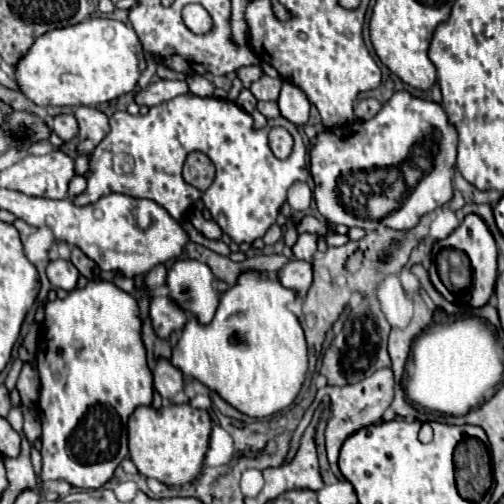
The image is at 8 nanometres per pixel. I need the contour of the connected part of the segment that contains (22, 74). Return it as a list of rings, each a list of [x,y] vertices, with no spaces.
[[[90,18],[84,20],[82,24],[60,28],[54,32],[46,32],[46,36],[40,36],[32,44],[28,54],[18,62],[16,76],[22,94],[32,102],[36,102],[38,106],[50,104],[50,106],[76,108],[76,106],[98,106],[134,92],[138,86],[138,78],[144,70],[146,70],[144,50],[132,26],[110,18]]]

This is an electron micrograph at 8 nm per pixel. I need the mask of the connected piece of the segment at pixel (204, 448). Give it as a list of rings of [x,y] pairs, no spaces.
[[[172,404],[160,410],[140,406],[128,422],[130,460],[146,478],[156,478],[166,486],[182,486],[200,476],[204,456],[208,452],[212,420],[206,410],[196,410],[190,404]]]

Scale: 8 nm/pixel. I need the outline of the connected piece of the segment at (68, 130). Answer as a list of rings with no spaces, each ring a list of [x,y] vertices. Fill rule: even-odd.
[[[66,114],[66,116],[56,116],[52,122],[54,132],[62,138],[62,140],[70,140],[78,134],[78,122],[74,118],[74,114]]]

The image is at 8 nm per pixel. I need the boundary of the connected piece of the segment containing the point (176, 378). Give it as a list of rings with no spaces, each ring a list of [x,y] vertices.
[[[164,358],[158,360],[158,366],[154,368],[152,374],[154,374],[154,388],[164,400],[170,400],[176,392],[180,392],[184,388],[182,372],[178,372],[178,368],[174,368]]]

